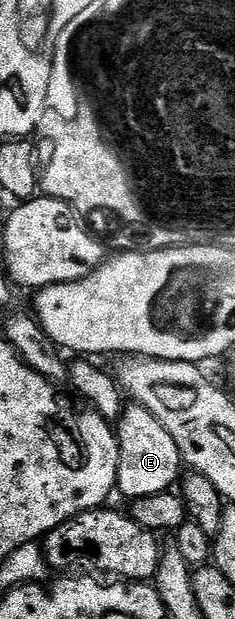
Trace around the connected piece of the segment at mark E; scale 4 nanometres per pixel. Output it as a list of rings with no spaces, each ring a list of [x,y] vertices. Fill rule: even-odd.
[[[136,403],[126,404],[121,418],[115,422],[115,432],[121,456],[117,472],[118,494],[122,493],[126,499],[159,495],[170,492],[178,484],[183,470],[179,447],[175,439],[171,439],[167,427],[163,427],[163,423],[159,423],[159,419],[155,419],[147,407]]]

